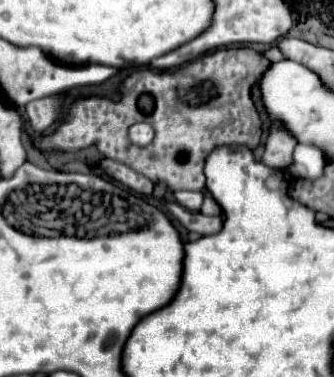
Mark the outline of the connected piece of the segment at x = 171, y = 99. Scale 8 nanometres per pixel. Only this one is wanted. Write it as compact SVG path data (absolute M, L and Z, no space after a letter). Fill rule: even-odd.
M230 47L216 49L206 53L174 71L154 71L154 69L138 69L130 73L118 87L120 101L112 101L108 97L80 97L76 99L62 123L50 135L40 135L34 139L34 147L42 153L78 153L90 145L96 145L98 151L114 161L126 163L136 173L150 177L154 183L164 181L174 191L202 191L204 189L204 161L208 153L218 145L248 145L252 149L258 147L262 135L262 121L256 113L256 107L250 103L250 83L262 77L262 71L270 65L260 53L248 47ZM140 97L152 97L152 109L140 107ZM134 123L150 123L154 127L154 139L146 147L138 147L128 139L128 127Z

